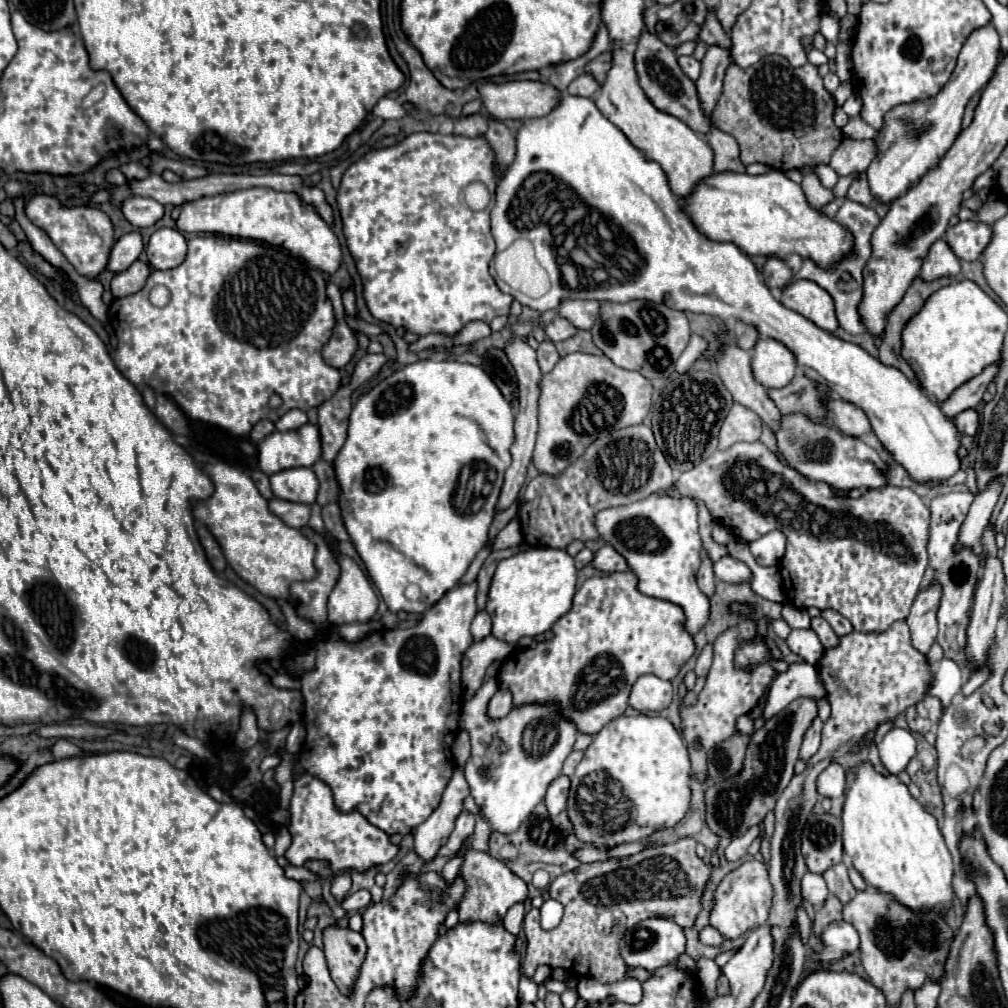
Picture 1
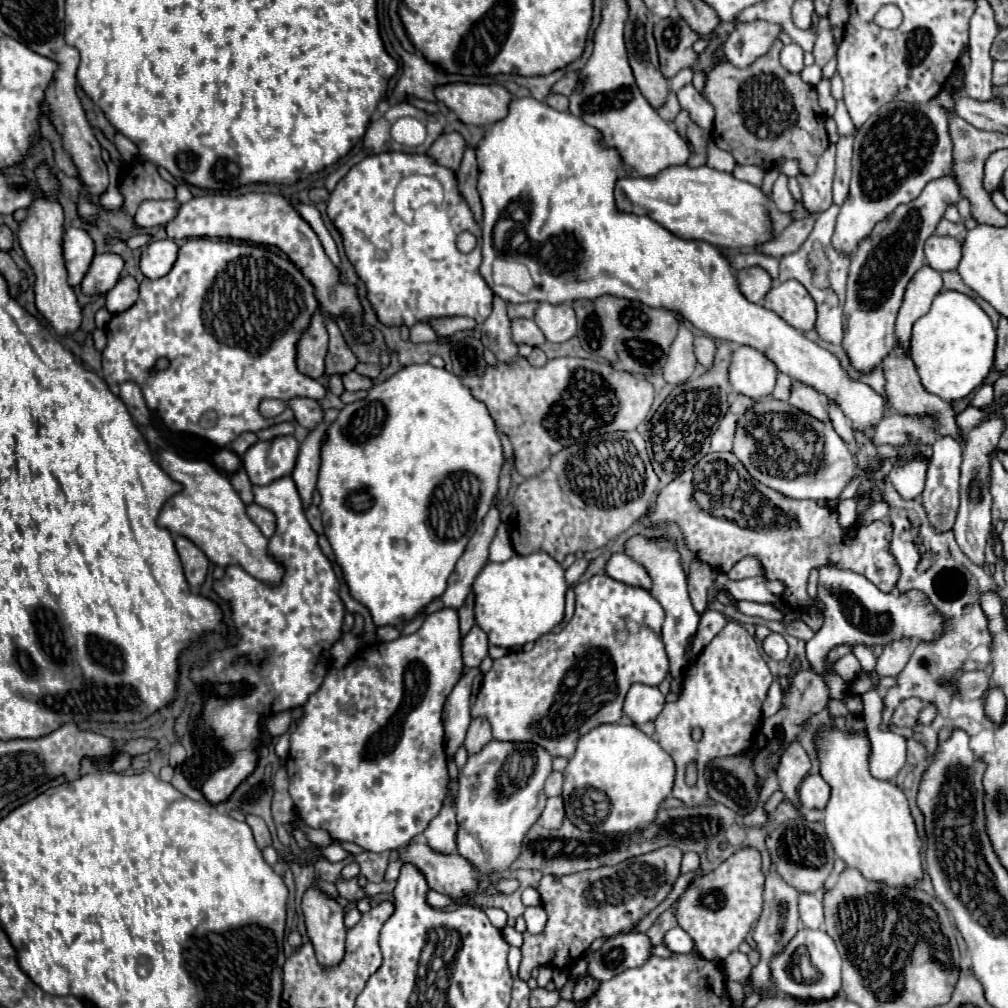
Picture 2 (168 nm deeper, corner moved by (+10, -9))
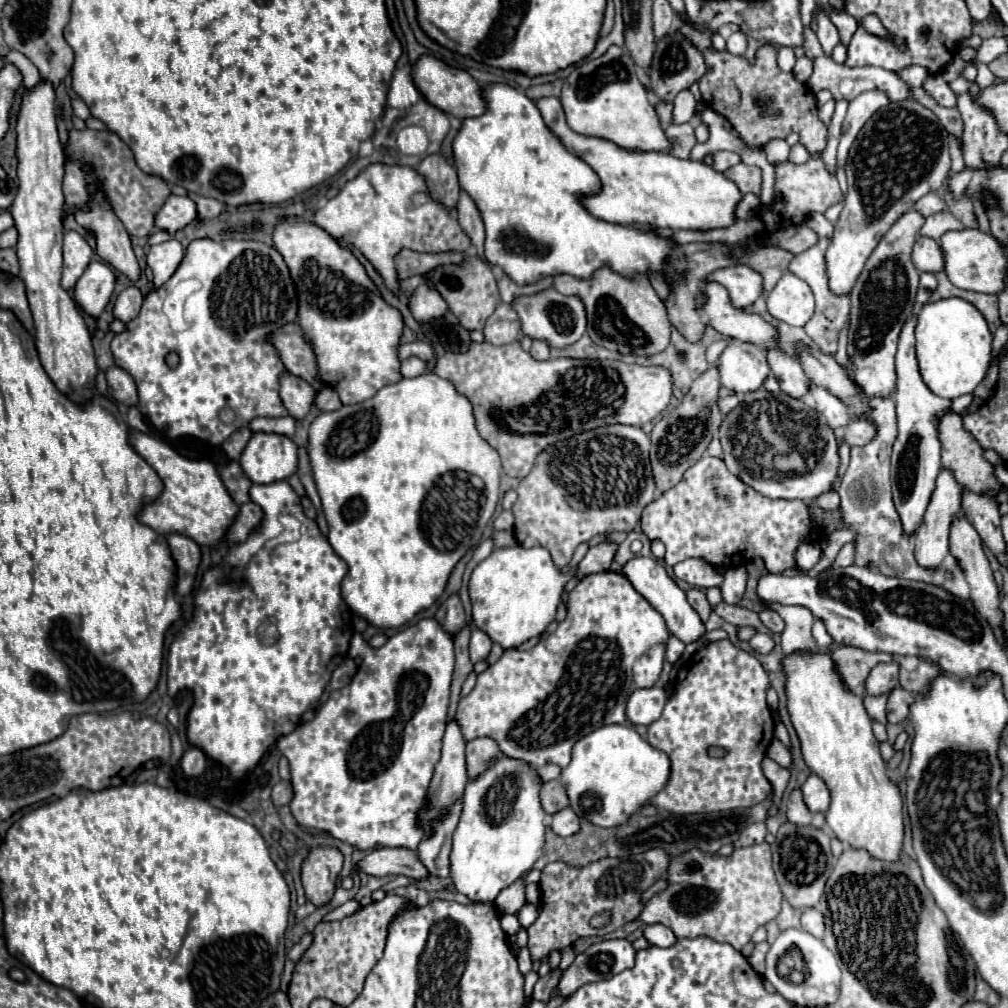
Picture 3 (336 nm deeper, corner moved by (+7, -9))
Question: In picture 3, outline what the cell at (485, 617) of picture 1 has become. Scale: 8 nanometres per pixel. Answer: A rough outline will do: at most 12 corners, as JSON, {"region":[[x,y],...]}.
{"region":[[473,629],[471,661],[483,661],[491,651],[491,639],[481,629]]}

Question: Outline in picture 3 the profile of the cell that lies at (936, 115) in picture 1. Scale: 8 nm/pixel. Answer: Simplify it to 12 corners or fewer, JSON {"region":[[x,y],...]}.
{"region":[[915,101],[879,109],[847,157],[827,249],[833,295],[951,169]]}

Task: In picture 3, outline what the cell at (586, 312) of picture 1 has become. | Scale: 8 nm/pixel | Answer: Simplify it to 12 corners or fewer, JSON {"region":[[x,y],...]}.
{"region":[[549,287],[517,297],[521,333],[565,349],[587,329],[585,305]]}

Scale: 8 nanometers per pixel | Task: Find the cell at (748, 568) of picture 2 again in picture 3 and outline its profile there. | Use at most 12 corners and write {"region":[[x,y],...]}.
{"region":[[729,569],[721,583],[723,603],[737,605],[745,593],[747,571]]}

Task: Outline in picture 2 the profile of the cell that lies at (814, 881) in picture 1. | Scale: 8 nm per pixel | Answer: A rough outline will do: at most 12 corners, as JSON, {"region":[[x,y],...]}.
{"region":[[800,893],[800,919],[808,929],[822,925],[824,911],[816,893]]}

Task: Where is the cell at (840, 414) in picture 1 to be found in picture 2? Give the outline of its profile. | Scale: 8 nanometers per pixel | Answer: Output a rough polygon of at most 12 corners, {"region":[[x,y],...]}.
{"region":[[794,383],[790,405],[832,425],[822,399],[808,385]]}

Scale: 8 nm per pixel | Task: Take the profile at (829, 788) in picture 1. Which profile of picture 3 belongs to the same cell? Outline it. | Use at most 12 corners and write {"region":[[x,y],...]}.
{"region":[[811,773],[801,793],[811,813],[829,809],[829,789]]}

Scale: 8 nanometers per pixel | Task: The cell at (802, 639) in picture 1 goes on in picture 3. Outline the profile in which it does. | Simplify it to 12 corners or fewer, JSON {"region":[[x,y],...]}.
{"region":[[755,633],[749,645],[755,653],[769,653],[773,639],[767,633]]}

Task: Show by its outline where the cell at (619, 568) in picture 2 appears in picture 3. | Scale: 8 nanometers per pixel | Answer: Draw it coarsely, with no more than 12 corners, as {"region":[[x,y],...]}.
{"region":[[649,557],[621,573],[687,645],[705,635],[685,591]]}

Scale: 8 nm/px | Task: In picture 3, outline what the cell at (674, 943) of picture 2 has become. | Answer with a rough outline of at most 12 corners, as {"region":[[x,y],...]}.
{"region":[[647,925],[643,937],[657,947],[671,947],[677,937],[665,925]]}

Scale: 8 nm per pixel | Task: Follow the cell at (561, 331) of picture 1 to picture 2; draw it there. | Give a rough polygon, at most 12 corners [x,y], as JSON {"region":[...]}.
{"region":[[532,319],[512,321],[512,339],[518,345],[540,347],[544,333]]}

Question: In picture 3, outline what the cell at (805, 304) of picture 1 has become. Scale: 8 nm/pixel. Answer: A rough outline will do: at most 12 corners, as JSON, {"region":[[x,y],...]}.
{"region":[[785,273],[767,297],[775,319],[803,327],[813,317],[813,291]]}

